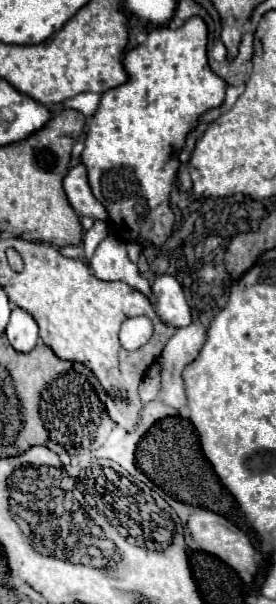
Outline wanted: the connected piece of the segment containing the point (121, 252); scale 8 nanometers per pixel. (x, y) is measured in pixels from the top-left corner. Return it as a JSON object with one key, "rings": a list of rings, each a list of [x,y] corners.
{"rings":[[[106,237],[90,259],[90,267],[94,275],[102,281],[124,281],[130,287],[142,291],[154,301],[150,283],[140,275],[138,267],[128,259],[126,243],[116,237]]]}

